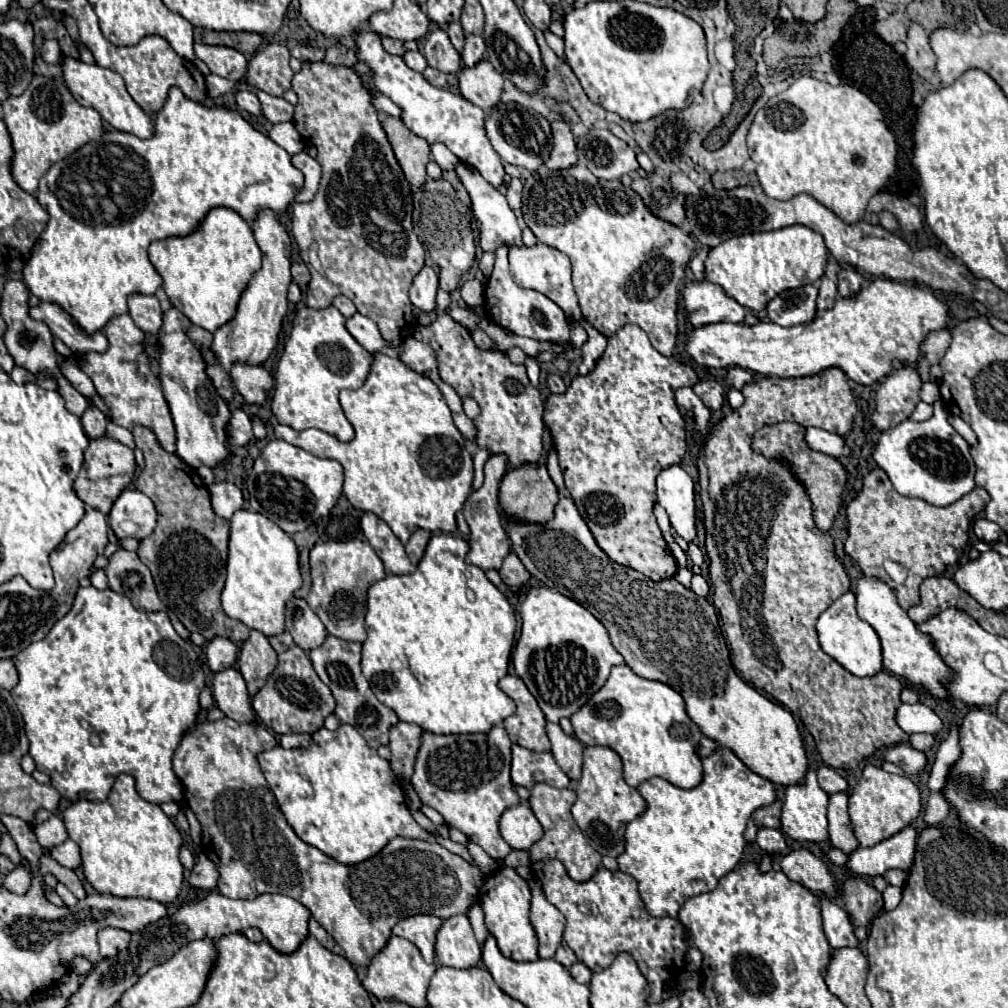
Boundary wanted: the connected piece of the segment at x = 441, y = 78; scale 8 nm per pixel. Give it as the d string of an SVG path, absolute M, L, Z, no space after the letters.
M427 67L427 69L423 71L423 77L425 77L431 85L435 85L435 87L445 87L445 85L447 85L447 75L441 73L441 71L437 71L437 69L433 69L433 67Z

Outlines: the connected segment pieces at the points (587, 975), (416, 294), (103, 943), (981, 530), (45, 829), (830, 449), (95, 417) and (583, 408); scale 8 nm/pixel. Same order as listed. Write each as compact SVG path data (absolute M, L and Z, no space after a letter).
M577 961L569 971L571 971L571 975L573 975L573 979L575 979L575 981L589 985L589 981L591 981L591 975L593 975L593 973L591 973L591 969L589 969L589 967L585 967L581 961Z
M423 267L421 273L415 277L409 297L411 303L421 311L435 311L435 291L439 287L439 277L431 267Z
M105 927L99 931L99 953L101 957L113 957L119 951L125 951L125 947L129 945L131 933L123 931L123 929L113 929L113 927Z
M977 519L973 525L973 531L977 535L977 539L985 541L985 543L993 543L1001 537L1001 529L997 523L989 521L989 519Z
M51 815L45 823L35 827L35 837L45 853L51 853L53 847L61 845L67 839L67 829L57 815Z
M809 427L807 429L805 441L807 441L807 445L811 449L823 451L823 453L827 453L831 457L849 457L851 455L851 449L847 447L847 443L845 443L843 437L827 433L827 431L821 431L817 427Z
M89 407L83 415L81 415L81 423L85 427L85 435L89 435L89 439L99 439L105 435L105 427L107 427L107 417L103 411L99 411L97 407Z
M625 325L607 339L607 349L589 375L577 375L567 393L549 395L545 401L543 421L551 433L565 487L571 493L579 515L609 559L643 573L651 581L669 579L677 571L675 559L653 515L655 477L669 467L669 463L681 463L687 451L685 421L675 403L675 389L693 387L697 381L699 379L689 365L677 363L673 357L665 357L653 349L641 327Z

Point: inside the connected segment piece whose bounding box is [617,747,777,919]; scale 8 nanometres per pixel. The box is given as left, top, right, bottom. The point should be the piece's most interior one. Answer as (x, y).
(686, 841)

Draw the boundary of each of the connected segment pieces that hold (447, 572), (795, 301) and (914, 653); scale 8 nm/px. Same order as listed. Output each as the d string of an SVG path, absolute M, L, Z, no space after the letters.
M435 533L425 549L425 555L421 563L417 565L417 571L413 575L387 575L385 579L377 581L375 585L369 587L369 597L367 597L367 615L365 615L365 629L367 629L367 641L363 643L363 659L361 659L361 669L365 679L371 685L371 691L375 697L393 709L399 717L399 721L405 723L417 723L423 731L431 731L437 735L461 735L461 733L489 733L495 725L503 723L509 715L515 713L515 703L497 687L499 679L507 675L509 667L509 657L513 649L513 635L515 635L515 613L511 605L507 603L505 595L485 577L485 573L475 567L467 565L463 559L469 551L469 543L461 537L447 535L447 533Z
M805 285L793 291L783 291L781 295L777 295L775 299L767 303L767 317L781 327L809 323L817 311L815 301L817 301L815 285Z
M859 577L855 587L855 605L857 615L867 621L879 635L883 649L883 669L899 677L909 679L911 683L921 683L933 697L949 697L947 683L953 679L949 667L941 661L939 653L933 647L931 637L923 635L917 625L909 619L907 611L899 607L891 587L877 577Z

